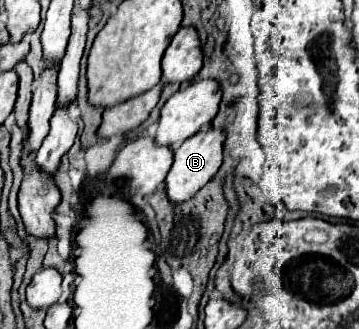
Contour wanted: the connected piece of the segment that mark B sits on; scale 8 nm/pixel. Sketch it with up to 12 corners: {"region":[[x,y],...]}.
{"region":[[204,128],[174,150],[168,198],[184,202],[222,166],[222,130]]}

